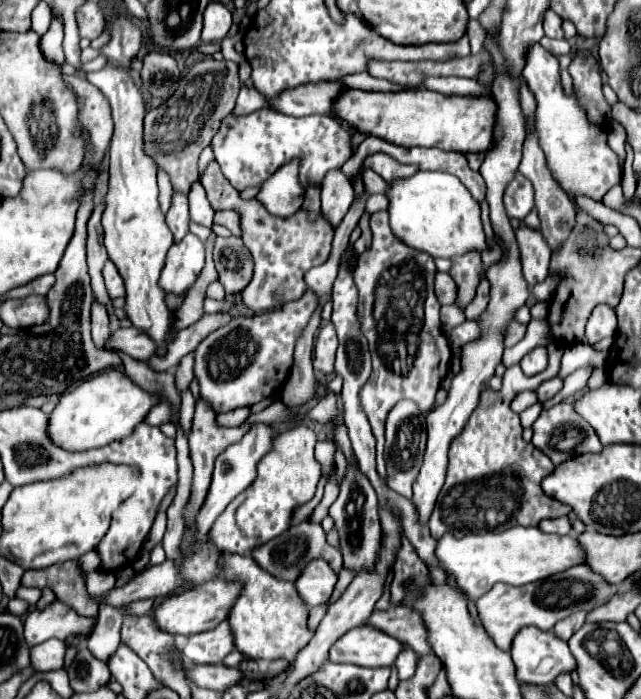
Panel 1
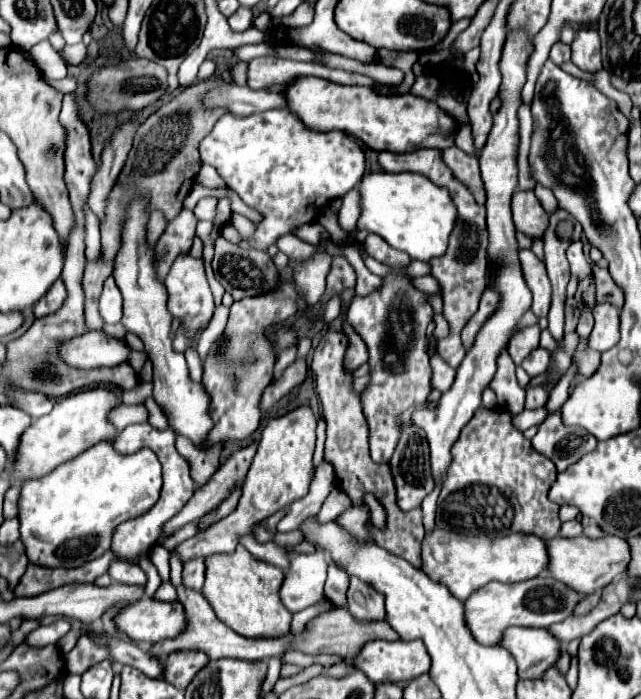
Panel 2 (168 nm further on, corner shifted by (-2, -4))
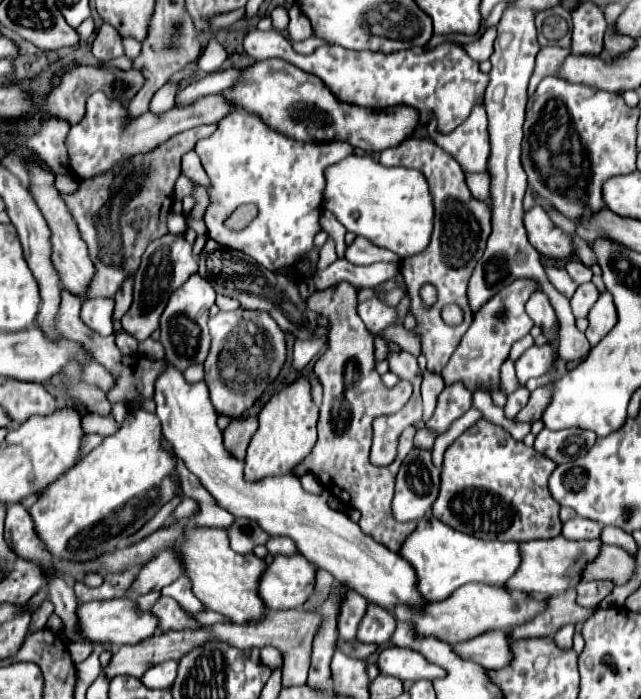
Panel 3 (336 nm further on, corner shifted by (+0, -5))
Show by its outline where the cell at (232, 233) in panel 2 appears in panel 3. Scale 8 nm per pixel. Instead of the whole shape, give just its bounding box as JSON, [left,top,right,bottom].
[196,110,354,272]

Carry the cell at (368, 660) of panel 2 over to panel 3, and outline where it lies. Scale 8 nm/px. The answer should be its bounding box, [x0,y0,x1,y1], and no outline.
[378,646,444,680]

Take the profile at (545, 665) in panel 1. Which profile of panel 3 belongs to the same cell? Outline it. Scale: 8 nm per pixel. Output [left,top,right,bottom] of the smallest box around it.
[454,632,514,670]

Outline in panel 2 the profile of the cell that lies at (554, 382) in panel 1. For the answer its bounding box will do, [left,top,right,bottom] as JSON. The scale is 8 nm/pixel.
[526,387,548,409]

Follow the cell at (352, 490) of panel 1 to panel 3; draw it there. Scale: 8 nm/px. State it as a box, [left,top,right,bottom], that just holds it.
[356,604,394,646]

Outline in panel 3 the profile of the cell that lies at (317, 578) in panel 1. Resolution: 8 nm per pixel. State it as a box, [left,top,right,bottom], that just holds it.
[260,552,316,610]

